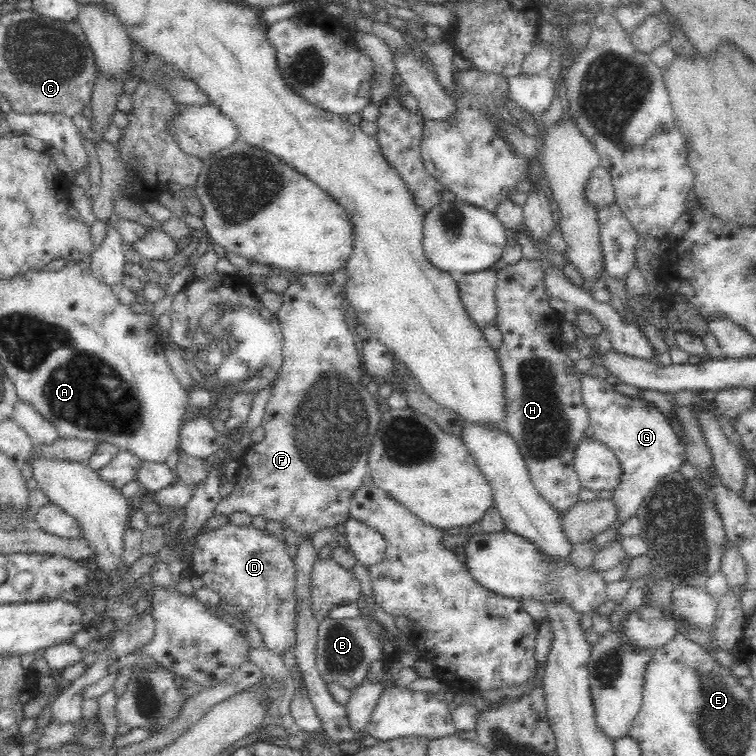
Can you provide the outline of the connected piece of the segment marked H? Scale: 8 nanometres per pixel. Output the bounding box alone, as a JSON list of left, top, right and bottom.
[494,257,589,514]

